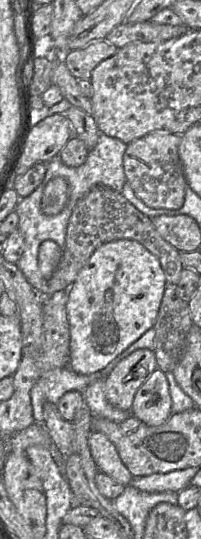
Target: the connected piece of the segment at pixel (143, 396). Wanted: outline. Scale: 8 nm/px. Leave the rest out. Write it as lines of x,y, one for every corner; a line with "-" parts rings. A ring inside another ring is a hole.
157,368
136,392
131,407
132,416
148,426
161,426
173,414
171,408
166,375

